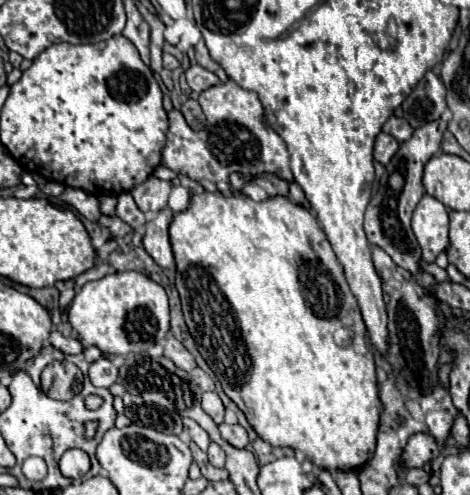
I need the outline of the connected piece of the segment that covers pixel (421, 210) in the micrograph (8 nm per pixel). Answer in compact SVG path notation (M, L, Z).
M424 194L412 216L412 230L422 248L422 262L436 262L438 254L450 248L448 208L434 196Z

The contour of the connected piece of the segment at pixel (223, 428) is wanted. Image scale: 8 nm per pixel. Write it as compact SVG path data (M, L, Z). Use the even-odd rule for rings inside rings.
M220 424L218 428L220 428L220 434L222 434L222 438L224 438L226 442L230 442L230 444L236 446L236 448L246 448L246 444L248 444L248 434L246 434L246 430L244 430L240 424L236 424L236 426Z

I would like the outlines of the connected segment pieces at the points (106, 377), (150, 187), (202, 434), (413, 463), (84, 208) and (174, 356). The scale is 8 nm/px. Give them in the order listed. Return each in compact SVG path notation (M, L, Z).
M100 358L100 360L92 362L88 376L90 376L94 386L110 388L116 382L116 378L118 378L118 368L108 358Z
M150 176L146 182L134 186L130 190L136 206L142 212L158 212L160 208L166 206L168 196L170 196L170 182L158 180L156 176Z
M184 418L184 430L188 432L188 436L192 438L192 442L196 442L200 446L200 450L208 450L208 444L210 444L210 438L206 434L206 430L202 430L194 420L190 418Z
M414 434L410 436L404 452L402 452L402 464L406 468L424 468L432 460L436 460L440 454L440 446L432 440L428 434Z
M66 188L62 192L60 200L68 202L70 206L74 206L84 218L88 218L92 222L98 222L100 208L98 208L98 198L94 194L88 194L88 192L78 190L78 188Z
M168 336L168 342L164 346L164 356L168 356L178 368L182 368L186 372L192 372L196 368L194 356L174 336Z

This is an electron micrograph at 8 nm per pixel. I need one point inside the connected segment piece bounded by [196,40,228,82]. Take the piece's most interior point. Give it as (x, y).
(203, 58)

